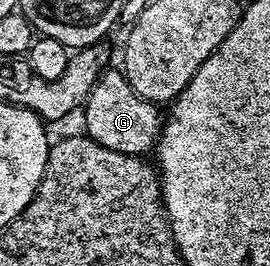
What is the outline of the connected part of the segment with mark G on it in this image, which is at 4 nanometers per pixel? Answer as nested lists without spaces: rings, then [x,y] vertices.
[[[108,70],[99,75],[99,80],[87,95],[82,112],[86,135],[101,146],[126,156],[142,157],[147,154],[143,152],[150,148],[152,151],[159,143],[159,133],[163,131],[165,123],[164,117],[159,117],[160,109],[148,100],[141,99],[119,70]]]

